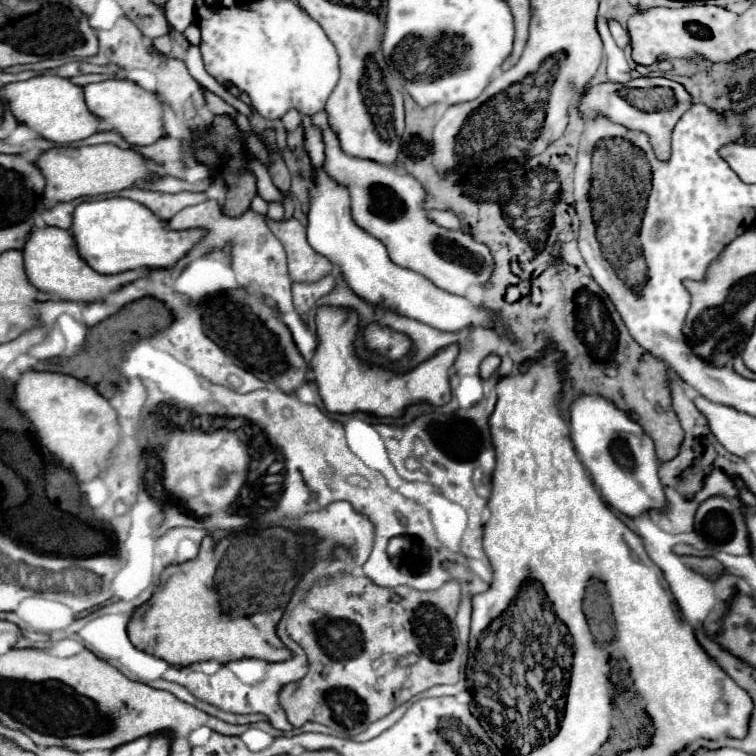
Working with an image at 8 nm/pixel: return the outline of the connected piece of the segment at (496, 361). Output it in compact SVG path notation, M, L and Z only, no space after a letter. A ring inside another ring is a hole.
M488 355L488 357L482 361L480 377L482 377L482 379L490 379L492 375L496 375L498 367L500 367L500 357L498 357L498 355Z

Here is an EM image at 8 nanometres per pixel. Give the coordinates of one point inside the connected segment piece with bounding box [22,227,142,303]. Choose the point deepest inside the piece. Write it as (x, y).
(50, 261)

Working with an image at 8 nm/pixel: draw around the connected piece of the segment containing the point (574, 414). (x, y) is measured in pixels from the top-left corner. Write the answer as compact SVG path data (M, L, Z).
M584 393L570 403L568 411L576 455L600 489L602 499L628 517L638 517L648 509L662 509L666 497L658 479L658 457L644 429L602 395Z

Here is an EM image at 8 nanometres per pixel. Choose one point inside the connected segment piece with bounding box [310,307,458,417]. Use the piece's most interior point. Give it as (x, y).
(346, 385)

